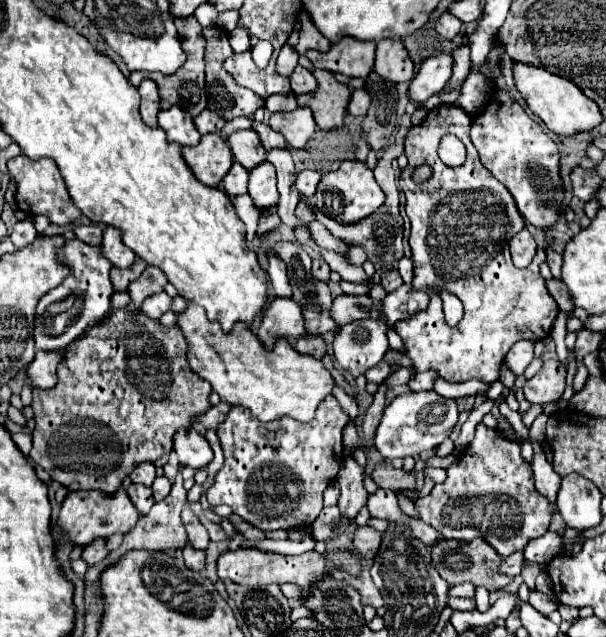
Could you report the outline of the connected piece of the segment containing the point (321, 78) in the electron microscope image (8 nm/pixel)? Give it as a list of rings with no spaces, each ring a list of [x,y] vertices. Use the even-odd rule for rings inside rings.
[[[304,56],[300,58],[300,64],[310,68],[318,80],[318,88],[312,94],[302,94],[296,96],[298,106],[306,106],[314,112],[314,120],[320,130],[332,130],[340,128],[344,124],[346,108],[350,102],[350,88],[346,84],[340,84],[332,72],[328,70],[318,70],[314,68]]]

